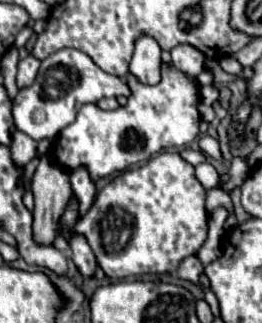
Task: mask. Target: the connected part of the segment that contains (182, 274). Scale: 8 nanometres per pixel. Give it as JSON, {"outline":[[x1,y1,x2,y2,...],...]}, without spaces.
{"outline":[[184,259,184,261,180,261,178,271,176,271,176,275,178,275,180,279,192,281,192,283,198,283,200,273,202,273,202,265,200,265,198,259]]}

